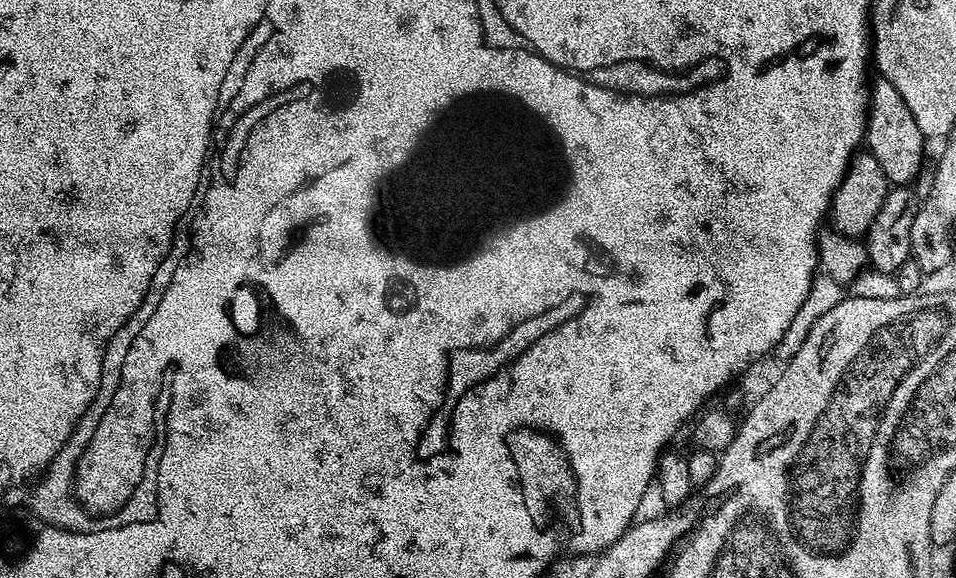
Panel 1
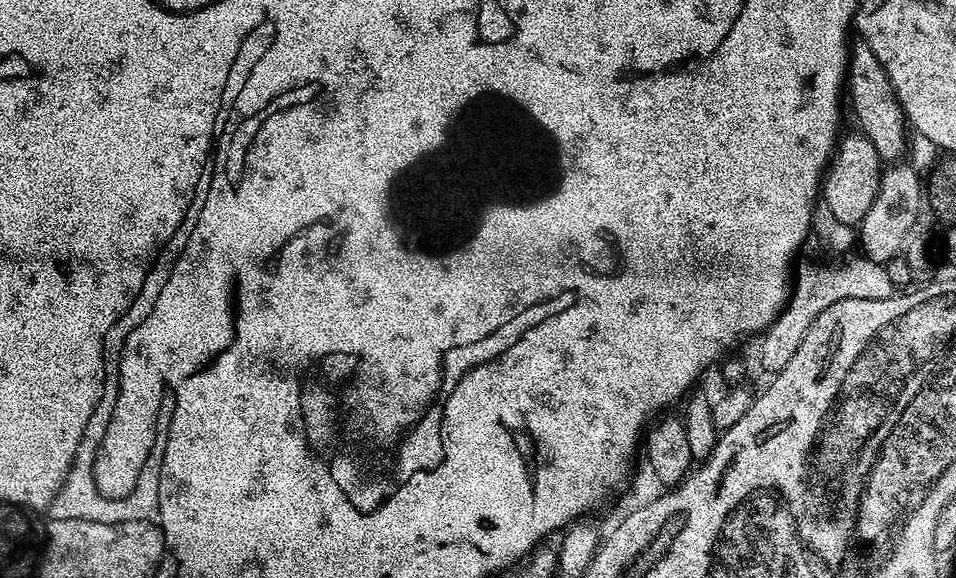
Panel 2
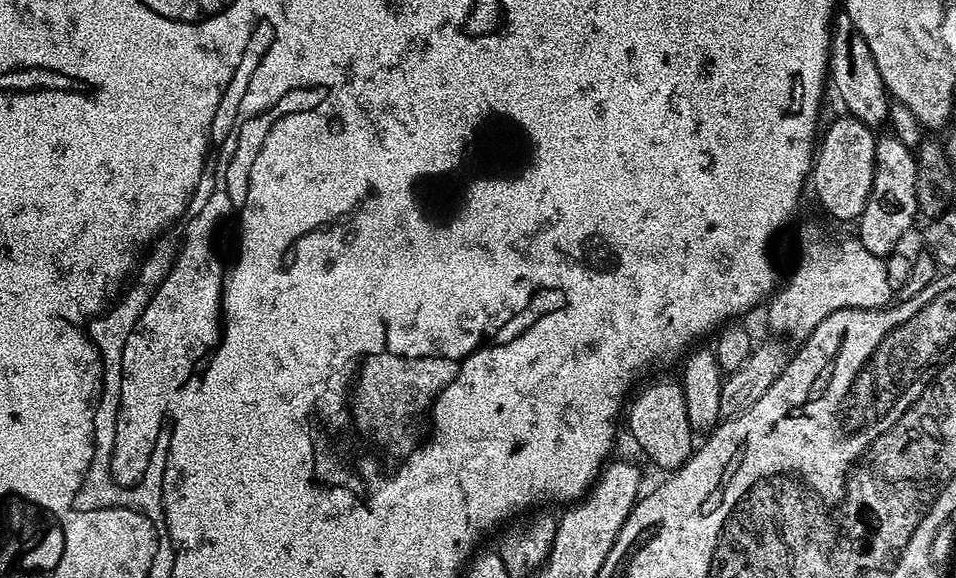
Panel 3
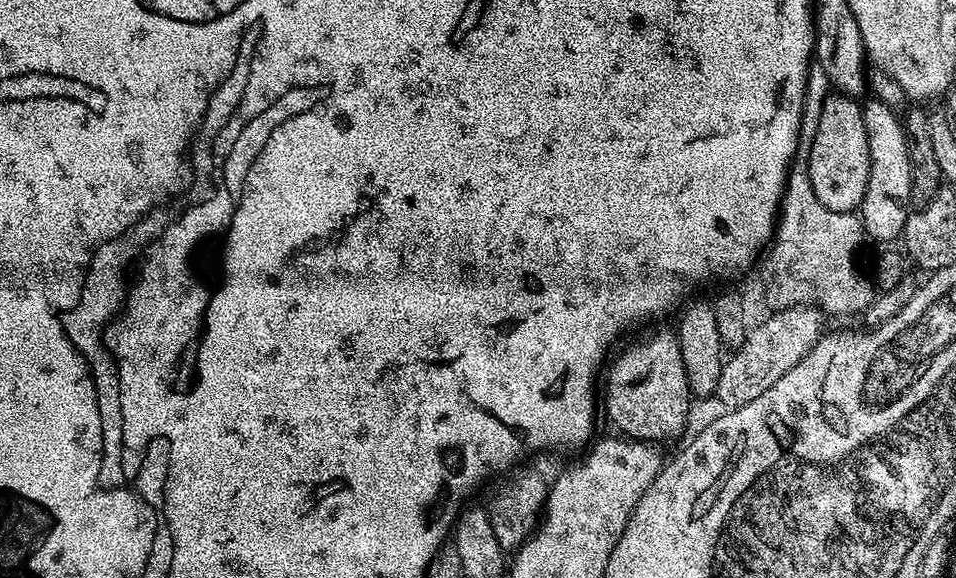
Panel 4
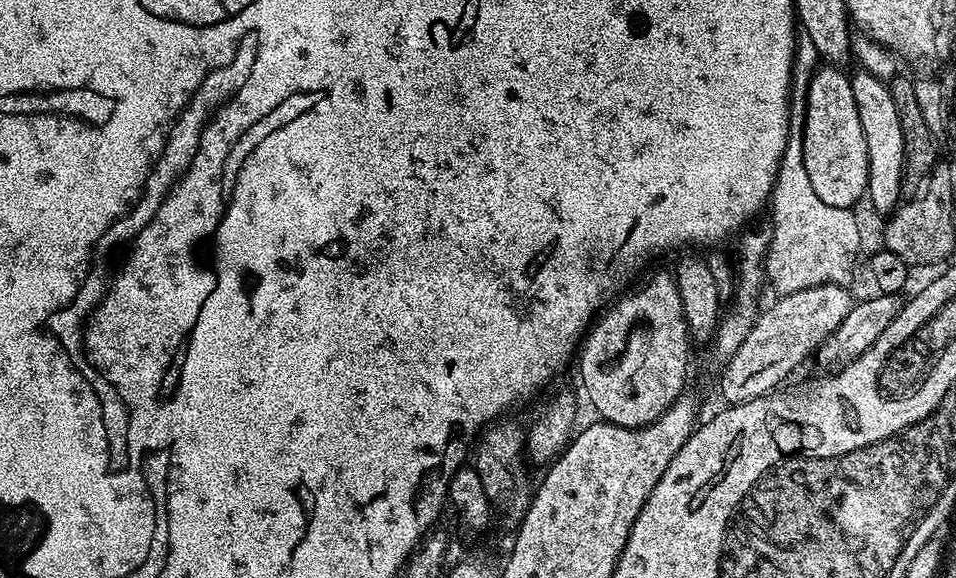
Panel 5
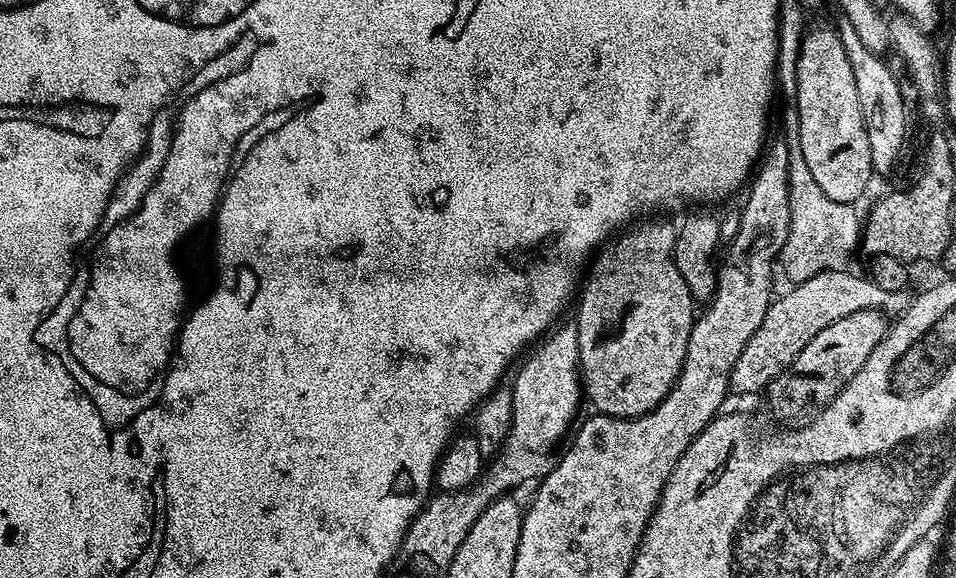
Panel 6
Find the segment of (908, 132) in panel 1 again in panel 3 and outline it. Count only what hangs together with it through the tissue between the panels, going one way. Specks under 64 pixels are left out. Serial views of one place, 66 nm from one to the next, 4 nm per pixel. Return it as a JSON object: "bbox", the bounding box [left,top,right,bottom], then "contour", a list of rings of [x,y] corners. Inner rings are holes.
{"bbox":[828,11,890,129],"contour":[[[837,11],[831,30],[832,37],[828,47],[828,80],[830,81],[830,88],[838,90],[838,98],[846,109],[847,115],[853,116],[855,120],[862,122],[870,129],[879,129],[879,124],[883,125],[888,119],[890,97],[887,86],[882,82],[882,74],[878,74],[878,66],[874,62],[874,54],[870,54],[870,46],[866,46],[866,38],[862,38],[858,26],[854,26],[854,22],[848,12]]]}

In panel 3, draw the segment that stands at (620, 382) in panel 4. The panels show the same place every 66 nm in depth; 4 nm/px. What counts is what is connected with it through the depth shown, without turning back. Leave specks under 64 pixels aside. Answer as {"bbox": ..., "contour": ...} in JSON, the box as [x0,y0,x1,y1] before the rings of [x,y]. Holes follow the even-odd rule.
{"bbox":[626,379,694,473],"contour":[[[675,379],[656,380],[638,392],[626,404],[628,432],[636,439],[637,446],[648,455],[649,462],[661,468],[661,473],[675,472],[690,459],[694,451],[694,431],[687,417],[686,398],[683,397],[681,385]]]}

